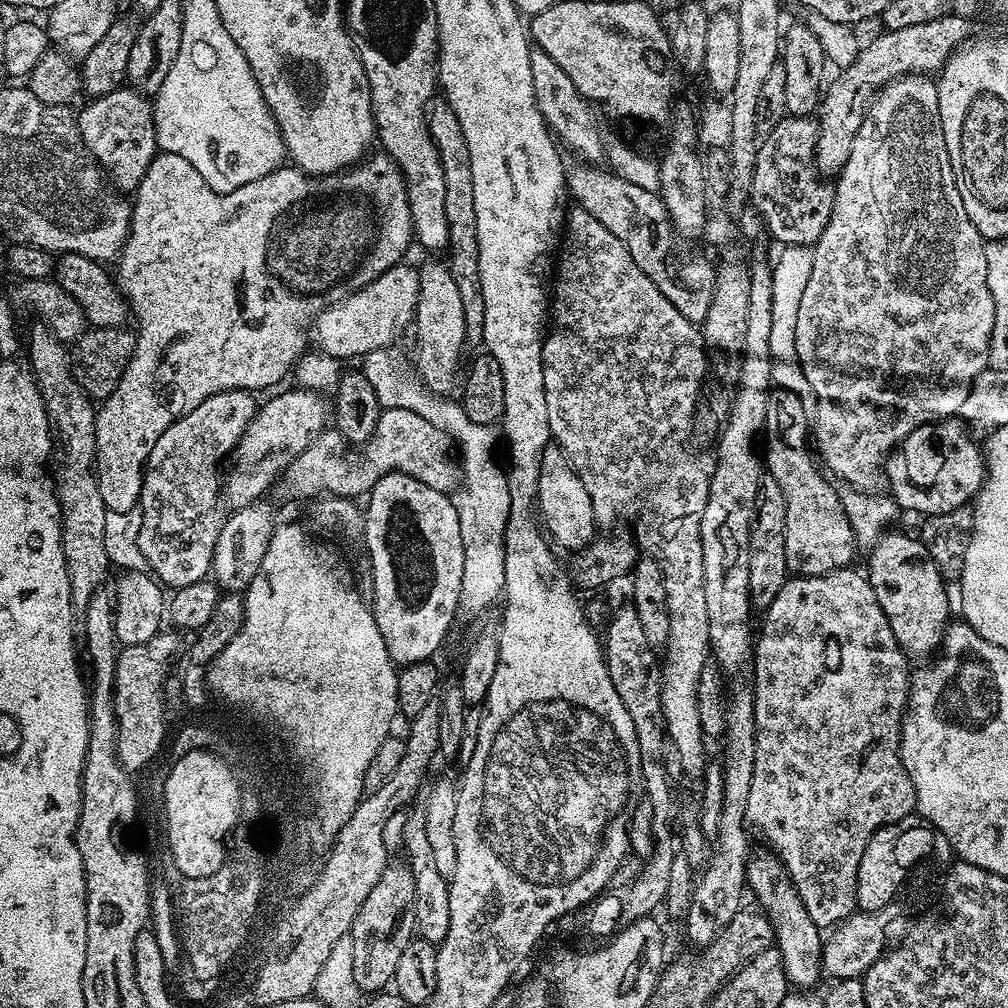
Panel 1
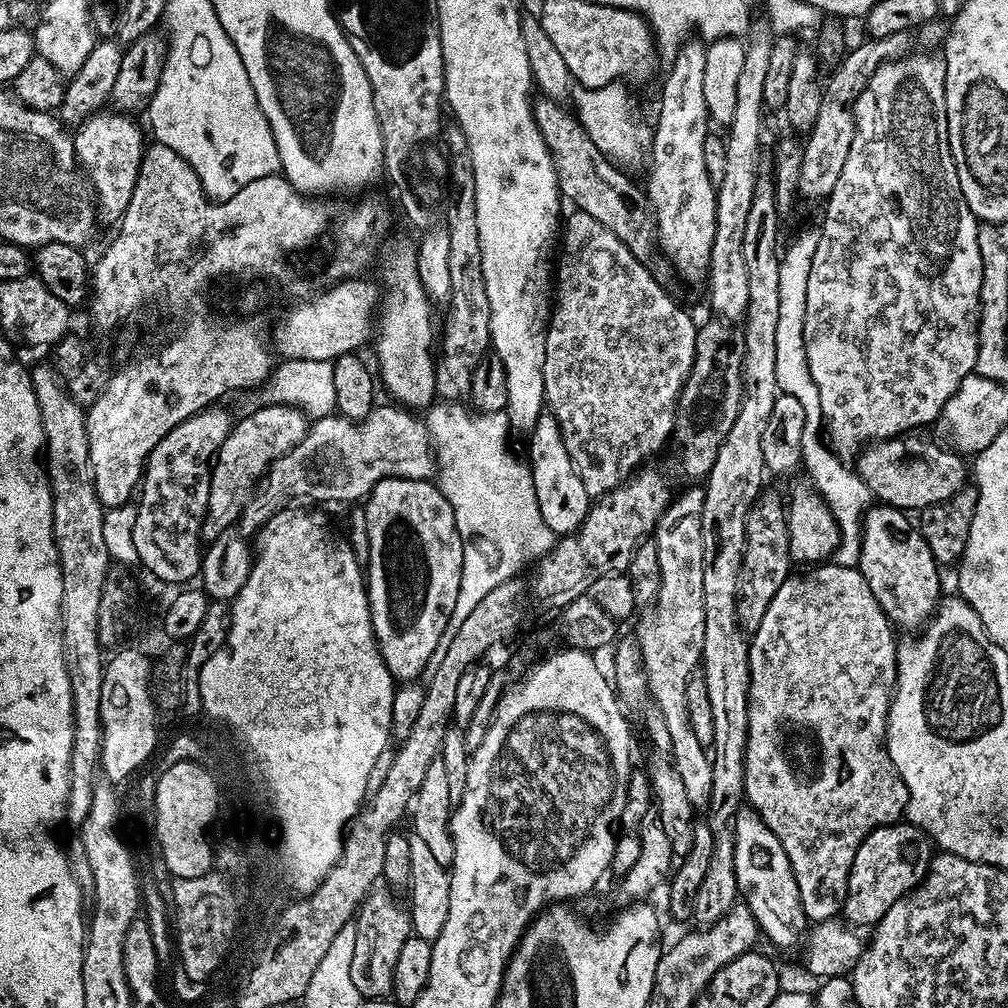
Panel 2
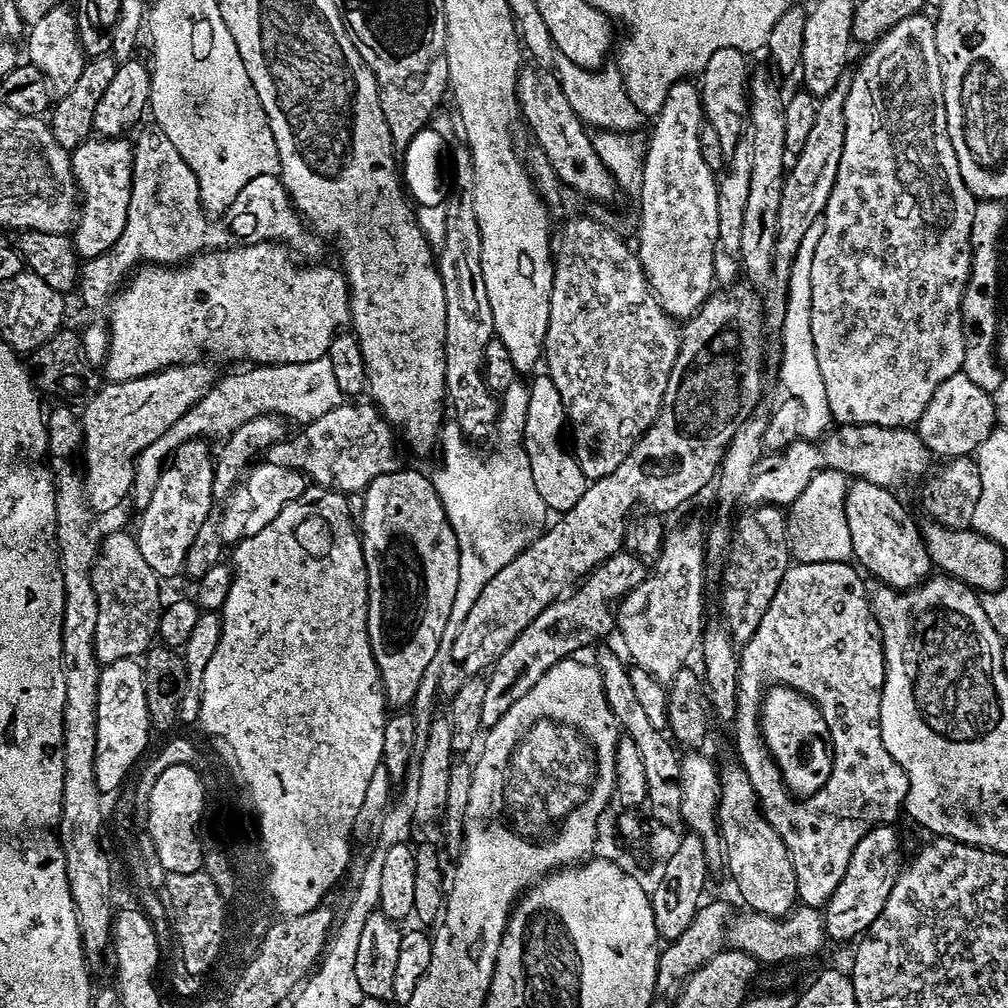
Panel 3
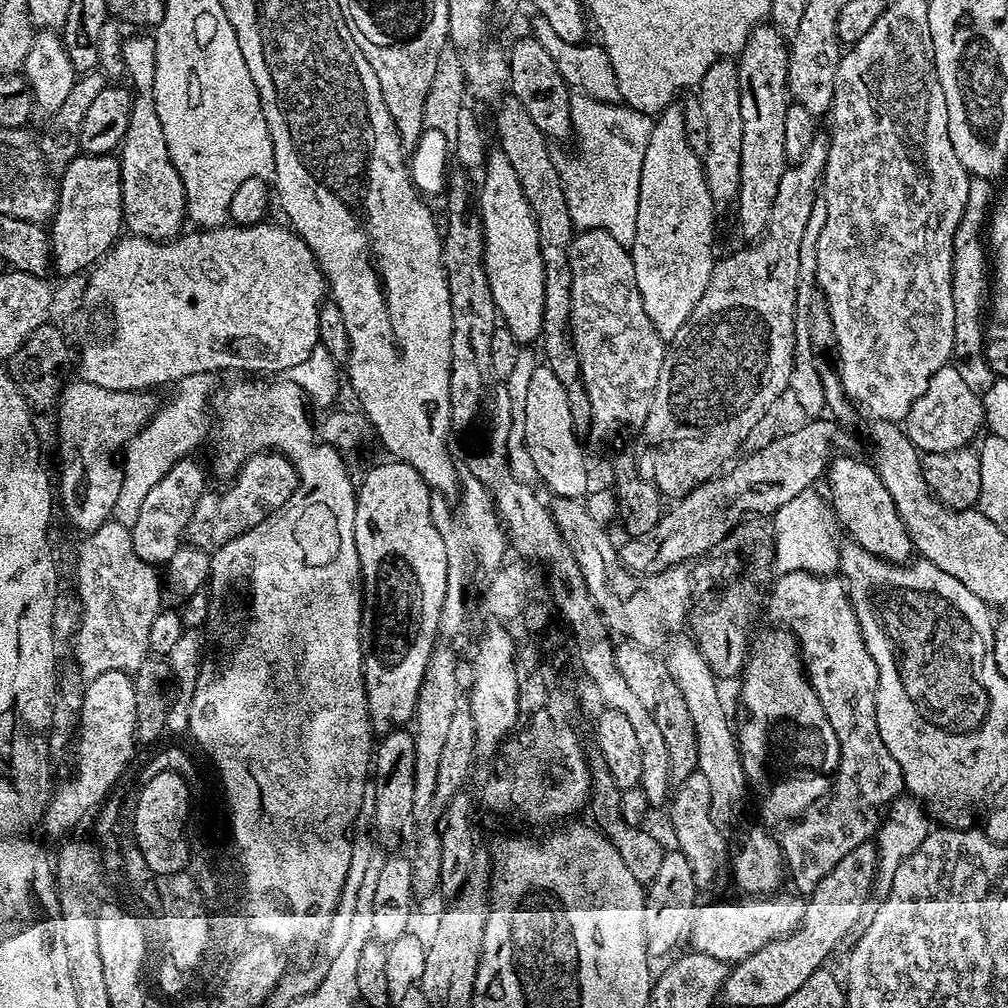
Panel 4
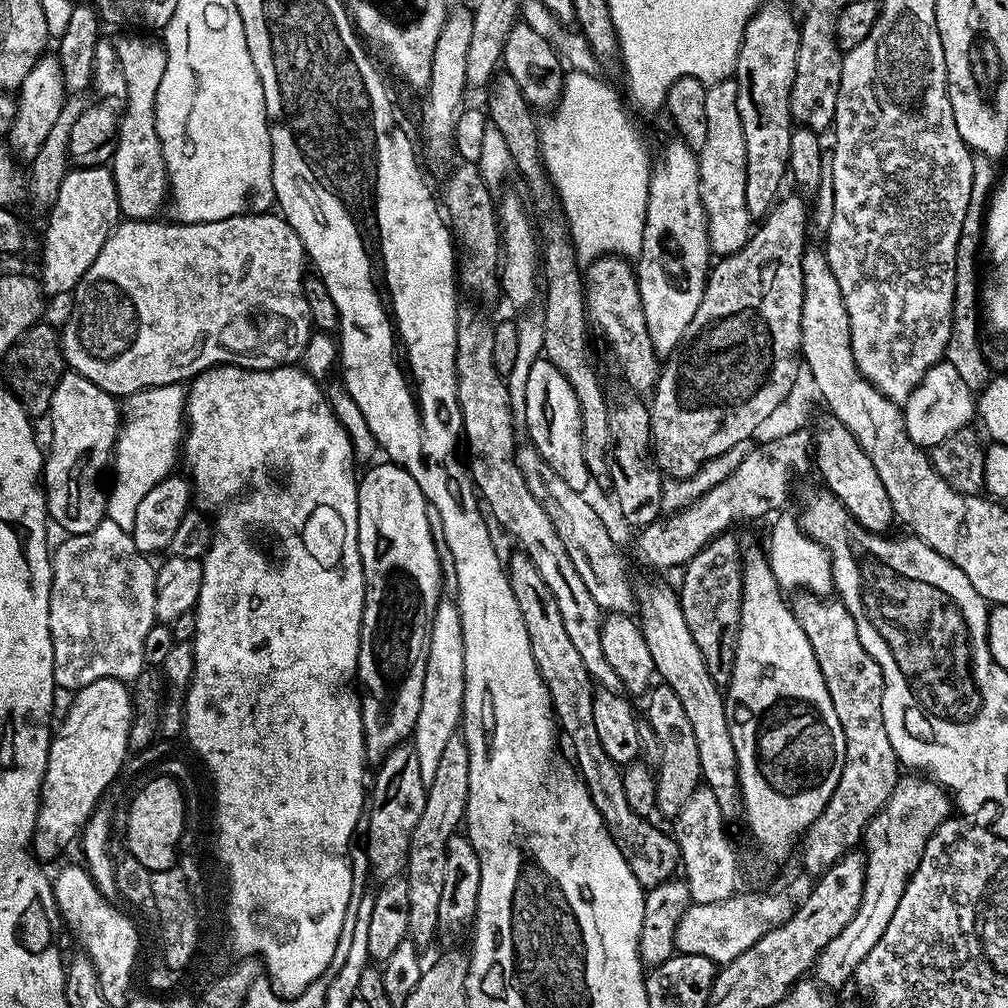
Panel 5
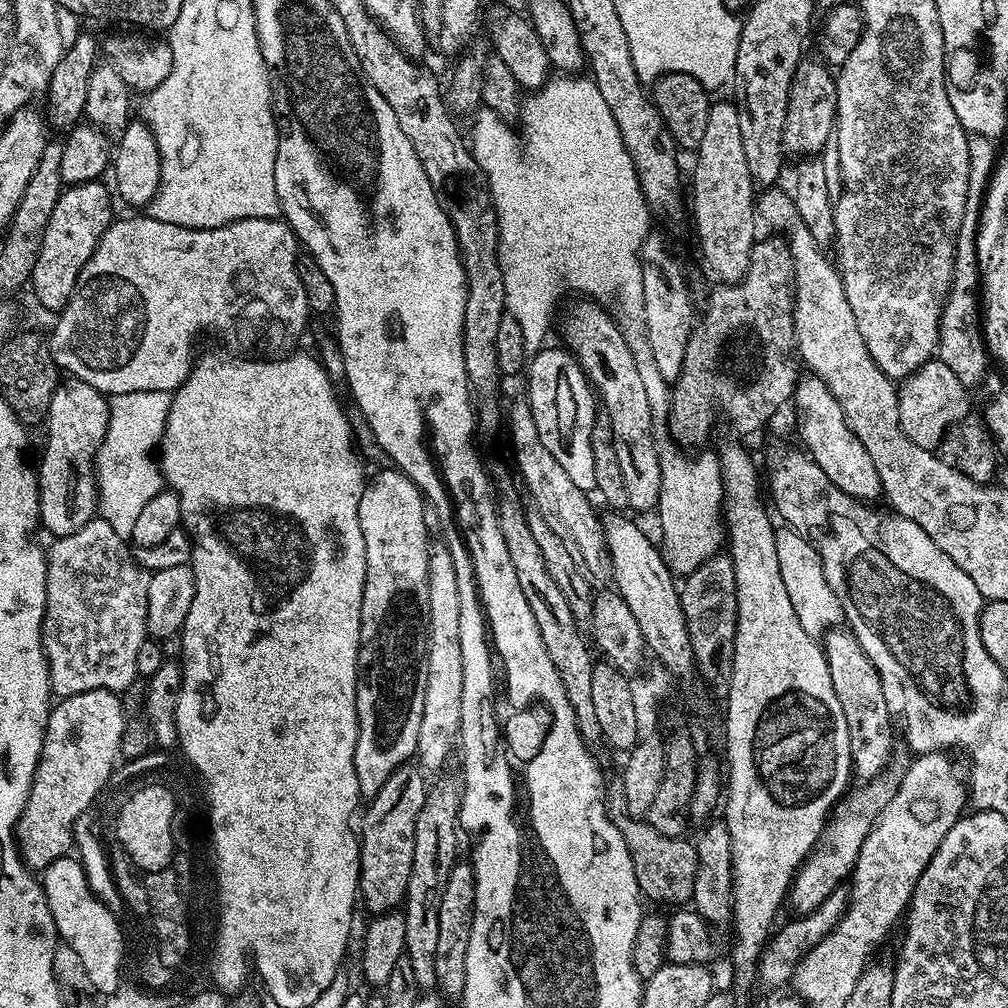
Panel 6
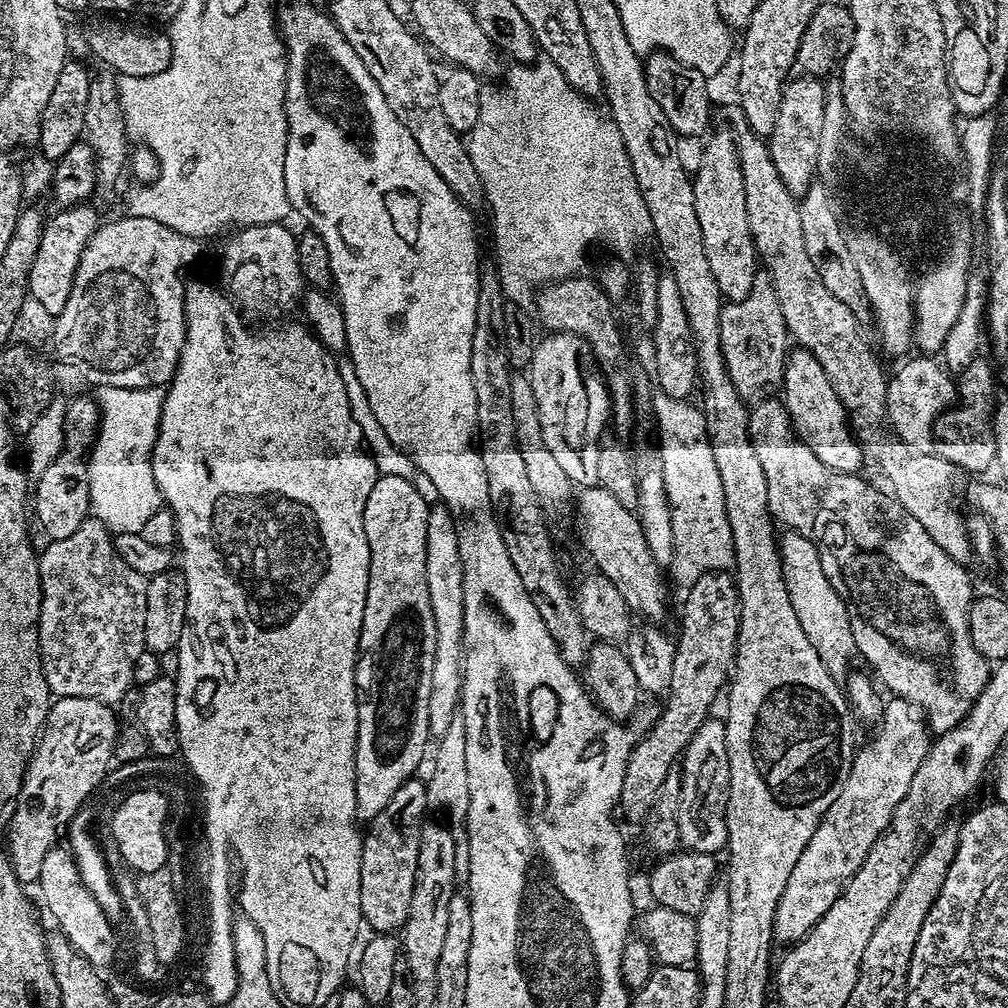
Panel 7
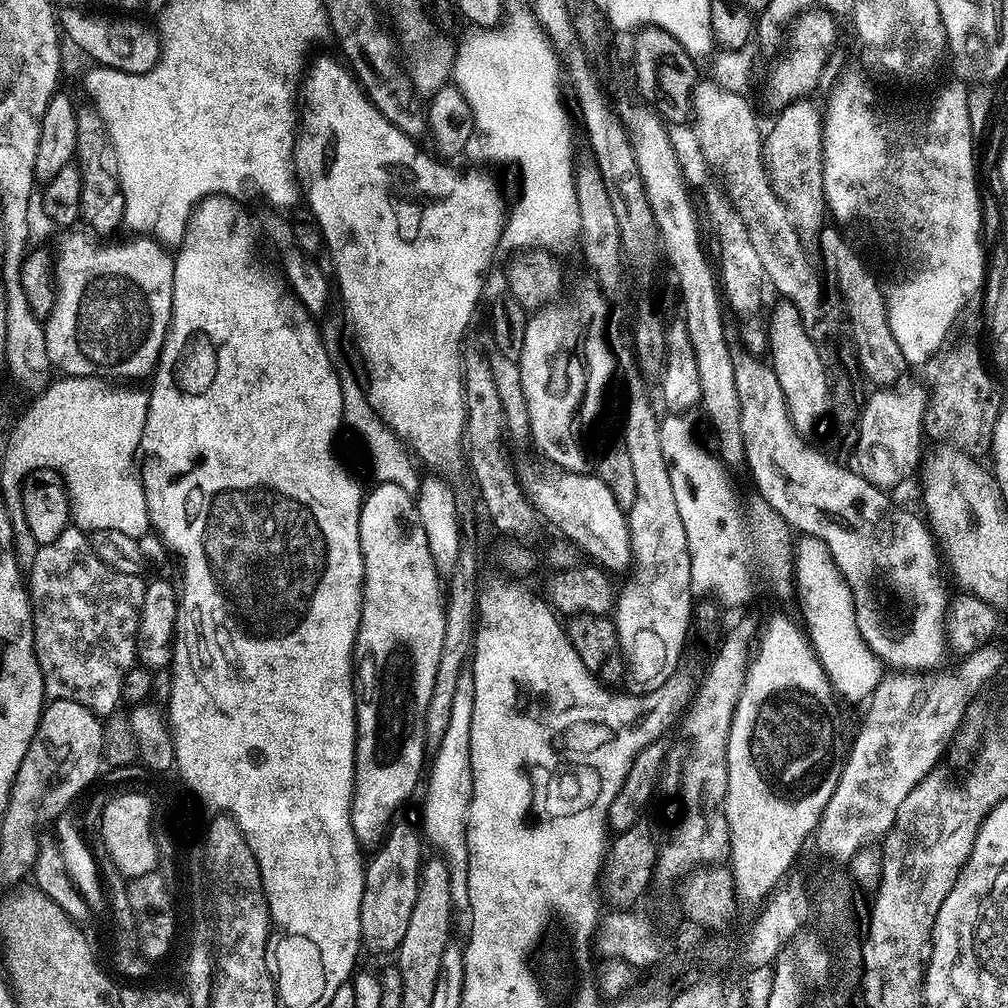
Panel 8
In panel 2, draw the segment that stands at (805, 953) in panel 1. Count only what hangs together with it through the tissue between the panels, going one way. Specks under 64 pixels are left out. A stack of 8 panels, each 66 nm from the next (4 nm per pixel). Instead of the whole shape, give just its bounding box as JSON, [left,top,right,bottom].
[734,806,810,948]

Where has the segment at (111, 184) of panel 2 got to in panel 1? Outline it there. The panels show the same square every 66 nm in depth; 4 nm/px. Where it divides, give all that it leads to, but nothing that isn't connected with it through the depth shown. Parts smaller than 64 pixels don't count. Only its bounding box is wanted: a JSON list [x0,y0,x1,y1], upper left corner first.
[78,86,158,194]

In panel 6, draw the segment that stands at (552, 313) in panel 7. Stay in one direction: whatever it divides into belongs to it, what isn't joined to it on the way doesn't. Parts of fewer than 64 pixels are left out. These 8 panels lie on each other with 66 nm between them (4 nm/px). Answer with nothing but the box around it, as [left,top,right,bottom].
[564,300,662,512]

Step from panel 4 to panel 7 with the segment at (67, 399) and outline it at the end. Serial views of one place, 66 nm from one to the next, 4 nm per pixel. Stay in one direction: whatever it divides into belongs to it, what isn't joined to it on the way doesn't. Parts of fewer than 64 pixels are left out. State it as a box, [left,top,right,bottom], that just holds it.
[36,395,99,541]

